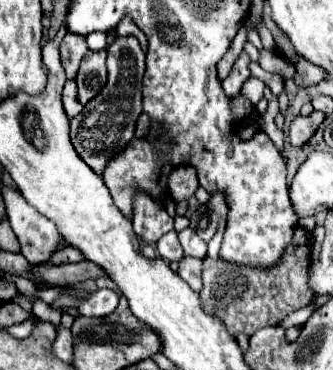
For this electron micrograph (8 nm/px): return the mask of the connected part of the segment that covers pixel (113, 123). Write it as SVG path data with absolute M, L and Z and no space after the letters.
M116 37L116 41L108 47L108 83L104 89L90 99L84 109L70 119L70 137L76 153L94 169L94 173L102 175L106 163L126 147L126 143L134 137L136 119L142 113L142 77L144 77L144 51L136 37Z

